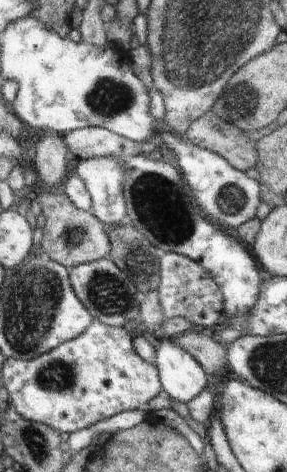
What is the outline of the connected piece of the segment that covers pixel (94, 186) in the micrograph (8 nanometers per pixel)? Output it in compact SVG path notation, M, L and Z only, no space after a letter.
M103 156L76 161L72 170L81 177L93 198L92 214L104 225L122 225L126 219L126 201L122 181L126 162L118 157Z

